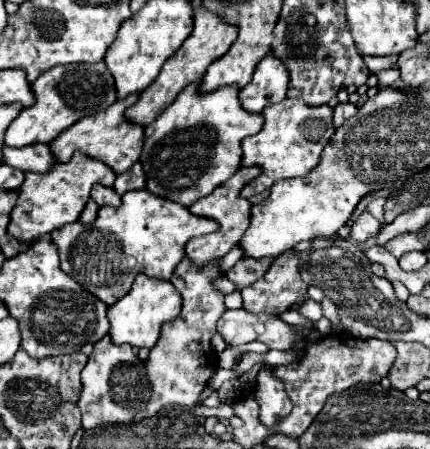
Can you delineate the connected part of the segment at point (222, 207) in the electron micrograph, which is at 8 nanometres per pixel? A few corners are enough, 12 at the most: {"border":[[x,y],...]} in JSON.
{"border":[[240,167],[190,213],[214,219],[216,233],[186,243],[204,267],[224,257],[248,229],[250,201],[240,197],[260,167]]}

